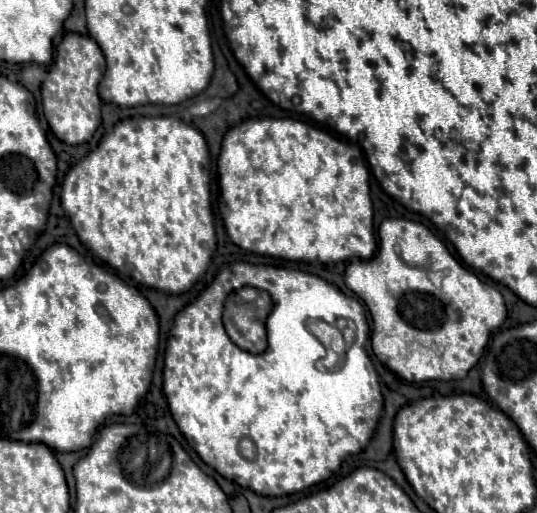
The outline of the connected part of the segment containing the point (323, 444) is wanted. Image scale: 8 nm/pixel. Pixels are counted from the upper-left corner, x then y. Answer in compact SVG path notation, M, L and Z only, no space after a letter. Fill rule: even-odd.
M236 262L221 267L204 292L176 314L166 356L164 356L163 392L172 418L176 420L186 442L196 454L214 468L226 480L250 488L262 496L286 496L302 492L340 468L344 456L356 454L366 448L382 412L382 392L378 374L366 354L368 324L362 304L342 294L336 286L328 284L320 276L295 269L276 266L256 266L248 262ZM240 286L254 286L268 290L274 302L274 310L268 316L268 348L260 354L238 348L224 330L222 304L230 290ZM352 318L356 324L356 342L346 352L346 362L336 372L320 372L314 362L324 356L322 344L304 342L304 328L308 320ZM250 436L258 446L254 460L246 460L240 450L240 438Z

